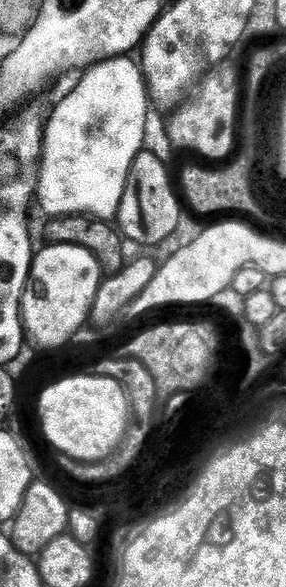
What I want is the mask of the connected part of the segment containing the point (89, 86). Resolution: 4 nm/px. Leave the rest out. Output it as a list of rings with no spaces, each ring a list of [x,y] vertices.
[[[128,56],[112,58],[108,62],[100,62],[97,66],[93,66],[91,70],[83,71],[79,75],[80,83],[57,104],[52,118],[50,114],[50,117],[47,119],[44,128],[44,158],[40,161],[40,181],[38,183],[38,206],[40,202],[41,208],[48,213],[46,215],[87,215],[92,219],[115,219],[118,208],[122,204],[122,196],[128,183],[130,168],[134,164],[134,160],[140,155],[140,151],[145,149],[146,142],[144,142],[144,137],[148,134],[148,102],[150,103],[148,84],[144,80],[143,69],[137,63],[135,66],[131,62],[132,60]]]

